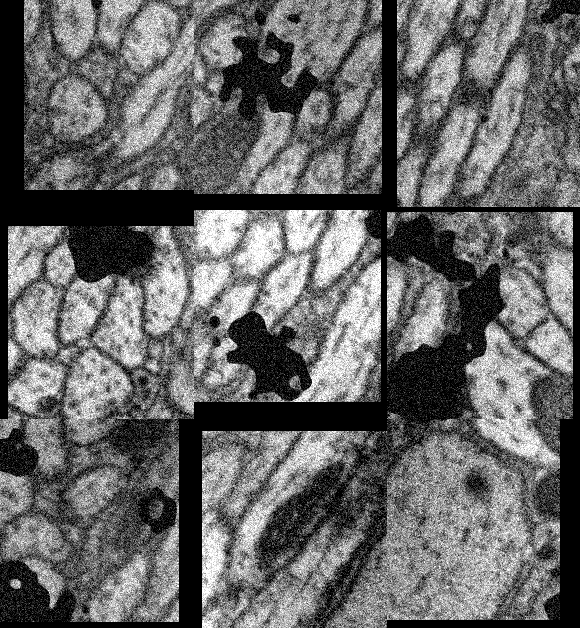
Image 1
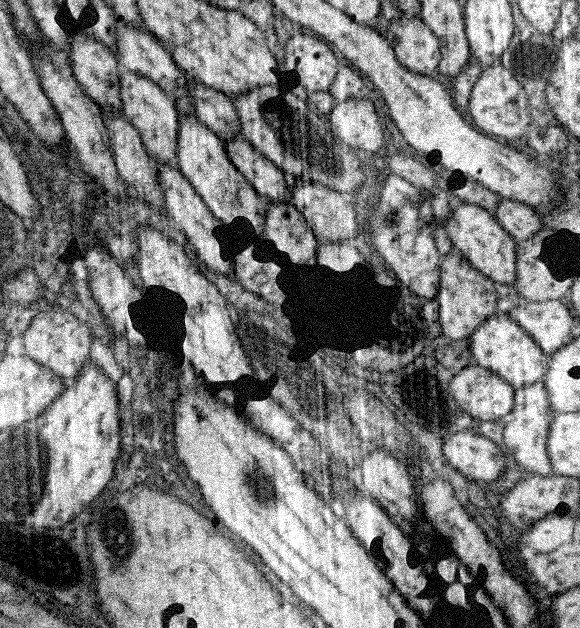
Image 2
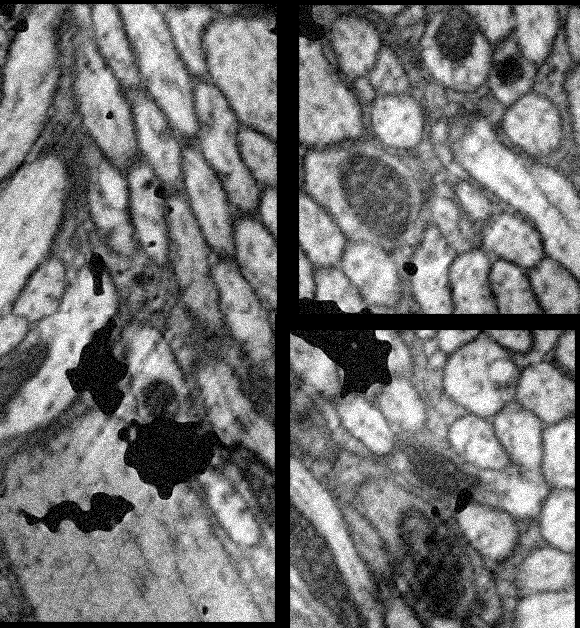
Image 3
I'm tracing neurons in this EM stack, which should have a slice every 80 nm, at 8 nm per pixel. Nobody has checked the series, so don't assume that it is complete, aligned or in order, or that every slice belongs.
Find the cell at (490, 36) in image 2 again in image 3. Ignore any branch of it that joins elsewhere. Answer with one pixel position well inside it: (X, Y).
(535, 11)

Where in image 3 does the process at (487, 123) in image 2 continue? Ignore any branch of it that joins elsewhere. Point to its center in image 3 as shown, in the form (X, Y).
(532, 123)

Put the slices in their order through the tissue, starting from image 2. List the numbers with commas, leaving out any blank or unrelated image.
2, 1, 3

